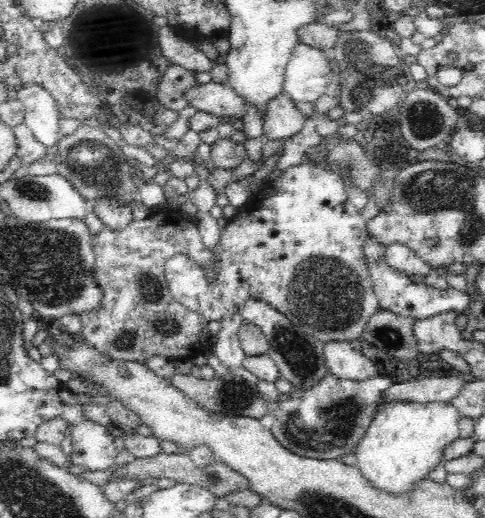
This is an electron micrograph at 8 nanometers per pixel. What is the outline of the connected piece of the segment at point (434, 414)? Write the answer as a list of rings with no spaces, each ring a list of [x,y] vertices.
[[[386,400],[377,406],[376,414],[354,455],[367,481],[387,493],[408,493],[416,481],[427,479],[434,468],[444,465],[442,451],[460,438],[461,415],[451,403]]]

